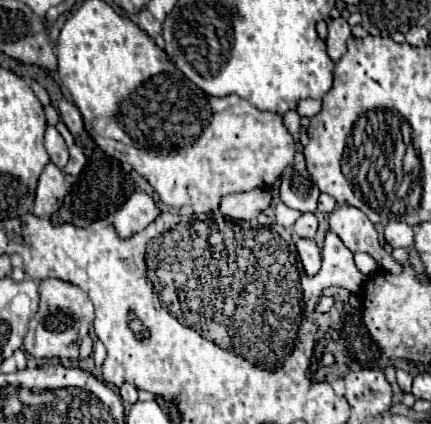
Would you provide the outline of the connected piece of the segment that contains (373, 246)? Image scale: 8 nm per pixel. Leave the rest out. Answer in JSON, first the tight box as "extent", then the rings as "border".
{"extent":[330,205,400,273],"border":[[[352,205],[336,207],[330,213],[330,231],[334,231],[352,253],[364,251],[372,255],[380,267],[386,267],[386,271],[400,273],[400,263],[392,261],[392,257],[382,249],[372,221],[360,209]]]}

